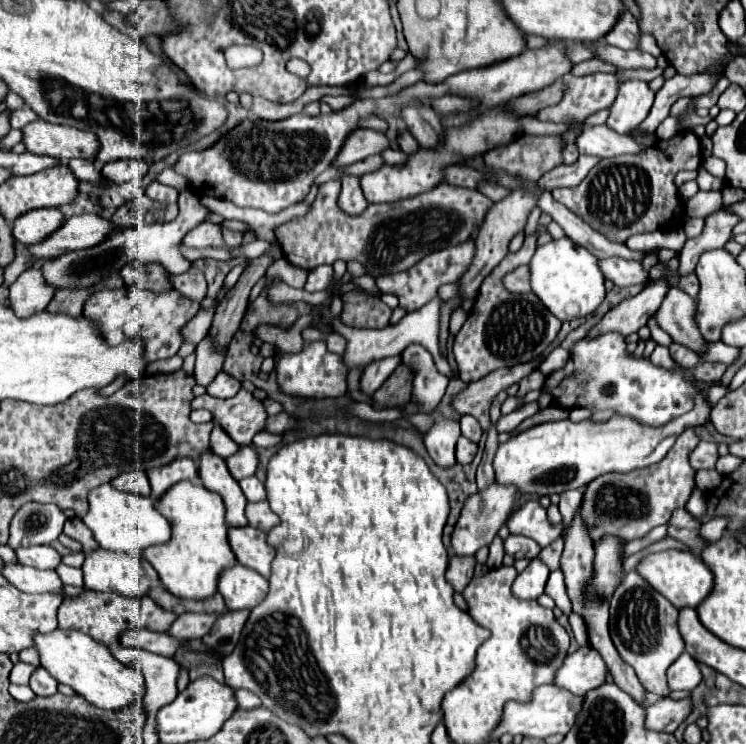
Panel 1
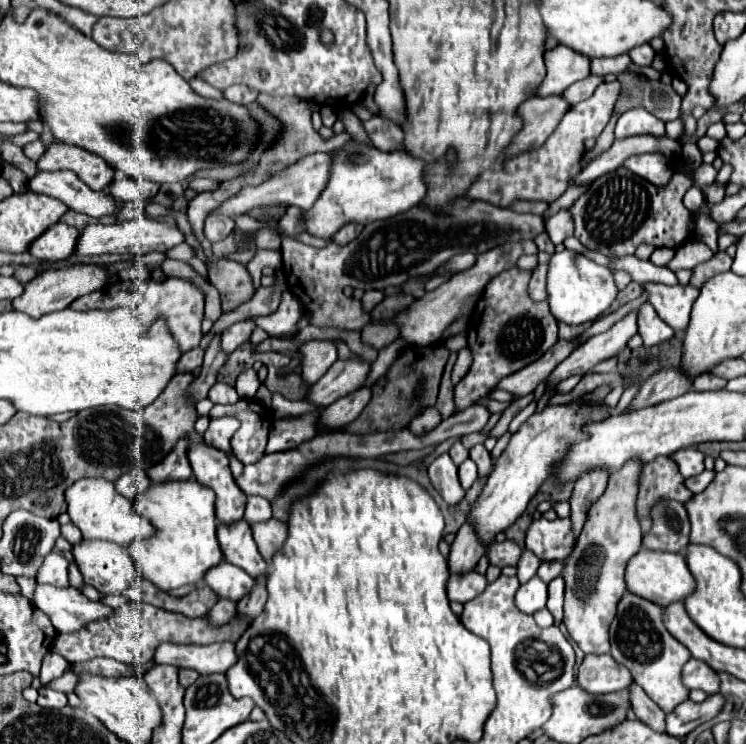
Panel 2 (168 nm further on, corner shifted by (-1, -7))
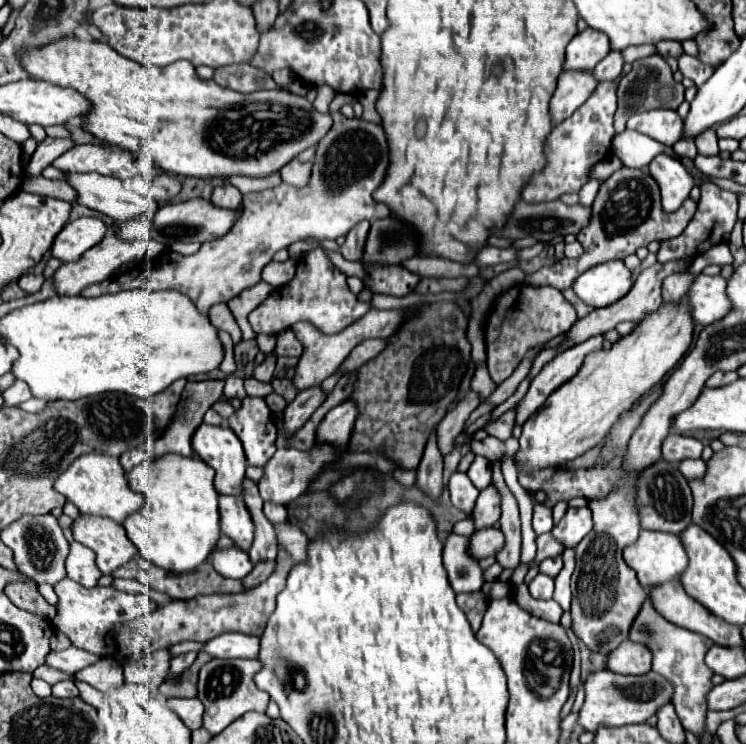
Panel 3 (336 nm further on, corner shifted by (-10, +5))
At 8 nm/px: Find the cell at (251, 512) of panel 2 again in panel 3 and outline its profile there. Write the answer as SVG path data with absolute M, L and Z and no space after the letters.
M265 502L263 512L265 512L265 516L269 518L269 522L271 522L271 524L281 524L281 522L285 522L285 520L287 520L287 510L285 510L285 506Z

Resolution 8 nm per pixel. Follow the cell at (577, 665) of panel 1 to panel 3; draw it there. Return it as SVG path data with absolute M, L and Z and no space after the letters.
M625 640L609 654L609 670L617 674L647 674L651 670L653 654L643 644Z

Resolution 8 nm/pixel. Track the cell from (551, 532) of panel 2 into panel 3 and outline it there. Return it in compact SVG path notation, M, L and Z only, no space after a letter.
M569 508L563 520L551 530L551 534L567 548L575 548L579 540L583 540L593 528L591 510L585 508Z

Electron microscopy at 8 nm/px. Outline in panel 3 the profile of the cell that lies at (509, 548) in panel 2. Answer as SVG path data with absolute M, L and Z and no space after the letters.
M481 528L475 530L469 536L469 548L467 552L475 558L487 558L487 556L495 556L499 552L499 548L503 548L503 532L495 530L495 528Z

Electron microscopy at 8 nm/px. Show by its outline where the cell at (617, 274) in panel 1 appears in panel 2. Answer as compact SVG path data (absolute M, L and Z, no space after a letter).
M644 282L644 292L648 294L648 300L662 320L666 320L668 326L672 326L676 332L686 330L686 324L690 322L690 310L694 300L698 298L698 288L694 286L666 286L666 284L654 284Z

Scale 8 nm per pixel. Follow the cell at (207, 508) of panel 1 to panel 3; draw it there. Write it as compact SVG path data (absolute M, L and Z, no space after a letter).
M167 454L157 456L153 460L147 460L143 464L137 464L133 470L127 472L127 484L141 492L145 498L145 504L141 510L133 512L125 522L123 528L127 532L127 538L137 546L139 554L145 560L151 560L153 564L169 570L169 572L187 572L191 568L197 568L203 564L211 550L215 548L219 540L219 506L217 506L217 490L213 488L213 468L207 466L197 456L179 456L179 454Z

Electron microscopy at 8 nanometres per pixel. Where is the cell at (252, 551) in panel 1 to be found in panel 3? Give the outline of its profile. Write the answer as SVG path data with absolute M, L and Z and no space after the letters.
M219 496L219 526L241 550L249 550L253 542L253 520L241 496Z

